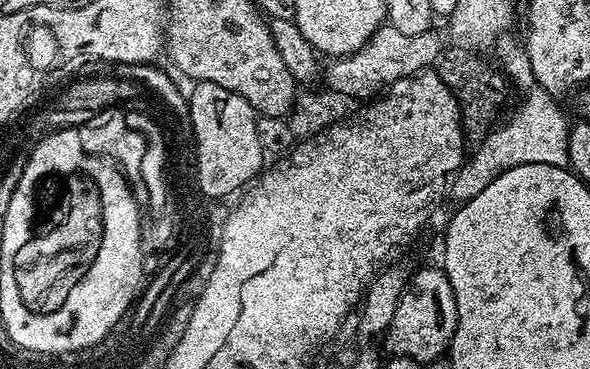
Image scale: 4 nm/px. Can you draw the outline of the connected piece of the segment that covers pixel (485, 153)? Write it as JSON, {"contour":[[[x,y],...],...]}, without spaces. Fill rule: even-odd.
{"contour":[[[533,89],[526,95],[526,100],[518,107],[518,112],[501,125],[495,126],[494,130],[487,134],[483,143],[477,144],[474,156],[469,156],[468,162],[455,172],[452,191],[450,194],[456,201],[467,203],[476,194],[482,193],[496,177],[502,175],[508,169],[519,167],[520,165],[556,165],[562,169],[570,162],[568,145],[570,144],[571,120],[566,120],[566,115],[557,107],[555,100],[541,89]]]}

